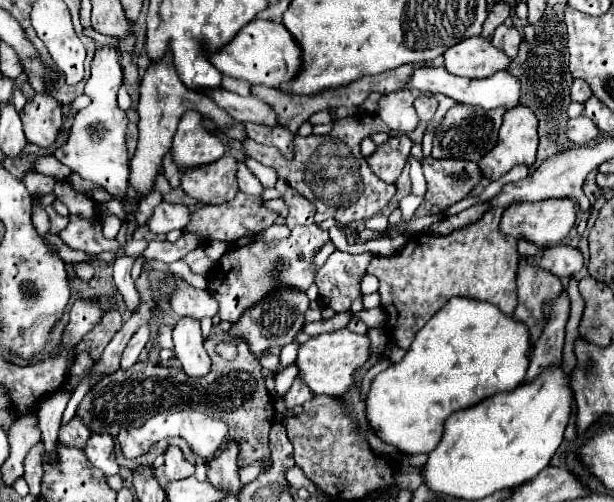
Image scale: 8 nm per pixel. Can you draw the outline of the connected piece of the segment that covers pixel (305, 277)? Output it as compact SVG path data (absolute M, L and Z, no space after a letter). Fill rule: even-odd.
M318 224L312 226L296 226L286 240L278 242L260 242L254 240L248 246L226 252L214 272L208 276L210 292L220 302L220 318L228 322L236 322L246 308L272 294L274 288L288 286L298 290L308 290L314 282L314 262L312 258L318 250L330 240L328 230L322 230Z

